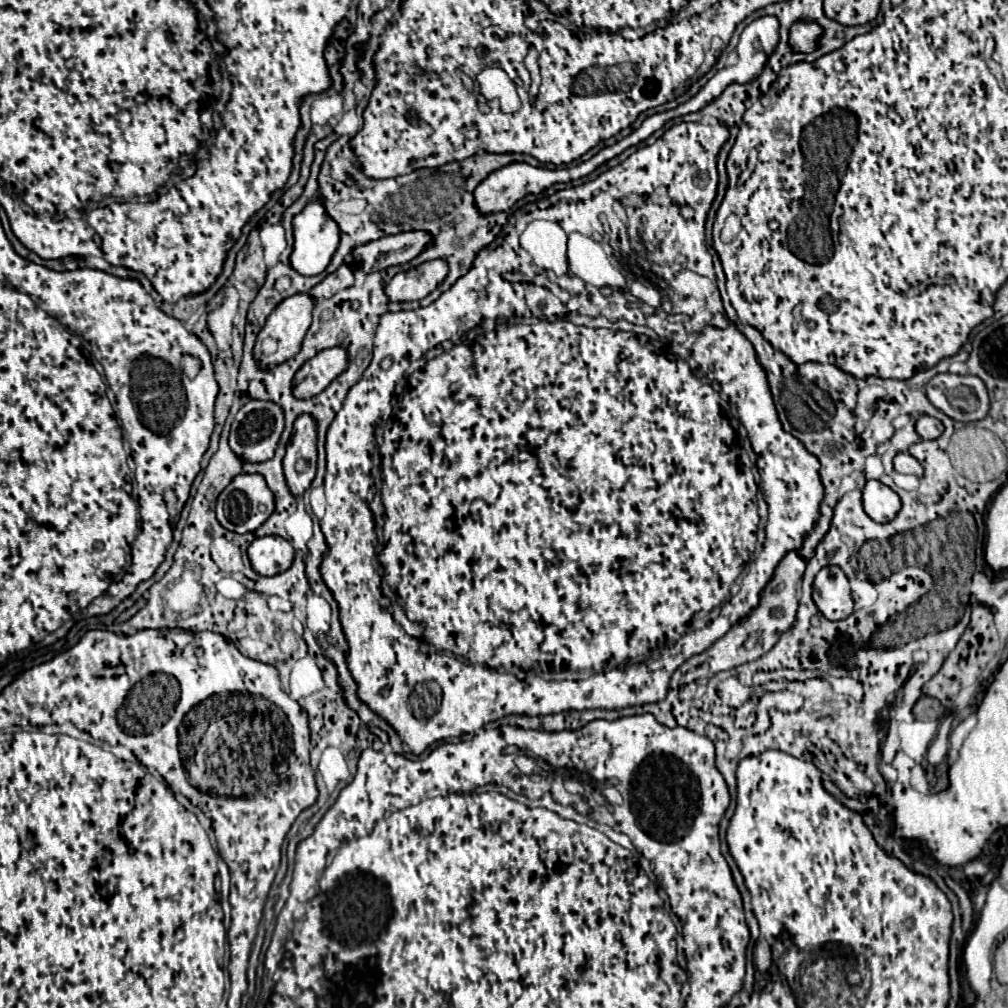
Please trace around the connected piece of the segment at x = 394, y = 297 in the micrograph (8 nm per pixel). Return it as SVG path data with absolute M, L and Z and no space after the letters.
M442 259L426 261L418 267L402 271L386 283L384 291L390 301L418 301L432 293L438 283L448 275L448 265Z

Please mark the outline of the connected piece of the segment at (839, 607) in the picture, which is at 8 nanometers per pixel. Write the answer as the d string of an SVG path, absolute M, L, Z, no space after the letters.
M824 567L814 579L814 603L830 621L842 621L852 615L850 583L840 567Z

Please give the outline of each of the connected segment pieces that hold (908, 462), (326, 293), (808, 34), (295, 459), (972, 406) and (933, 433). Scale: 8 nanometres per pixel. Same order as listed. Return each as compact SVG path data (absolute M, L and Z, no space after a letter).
M898 453L894 457L894 469L898 473L904 473L904 475L916 475L916 477L922 477L924 469L922 465L910 455L910 453Z
M342 265L342 267L336 269L334 273L326 275L326 277L322 279L322 283L314 285L314 287L308 291L308 295L310 295L312 299L328 299L328 297L336 295L338 291L350 287L352 283L354 283L354 269L352 269L350 265Z
M796 23L790 31L790 45L794 51L810 53L818 47L816 39L822 35L822 27L818 23Z
M300 415L294 421L282 467L290 493L300 499L316 475L316 423L310 415Z
M940 373L928 383L928 399L950 419L972 423L988 415L990 401L986 385L974 375Z
M922 415L922 417L918 417L918 421L916 421L916 431L918 431L918 435L920 435L924 441L930 441L930 439L936 439L936 437L942 435L944 425L942 425L936 417Z

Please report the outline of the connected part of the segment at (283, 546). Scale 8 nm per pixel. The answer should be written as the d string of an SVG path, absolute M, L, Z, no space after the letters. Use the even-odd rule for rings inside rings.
M258 537L248 547L252 569L262 577L272 577L286 571L294 559L294 547L282 537Z

